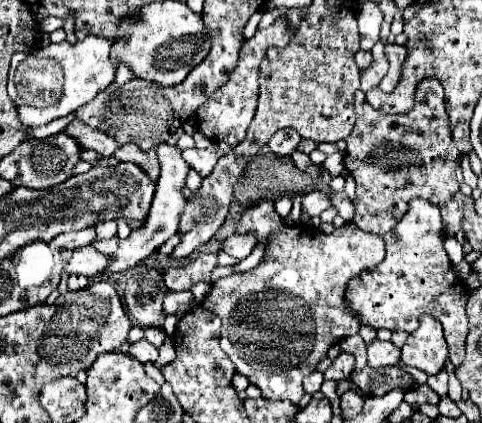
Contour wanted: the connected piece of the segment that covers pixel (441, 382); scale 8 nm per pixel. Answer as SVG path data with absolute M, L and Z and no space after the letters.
M440 371L438 375L432 375L432 377L428 377L428 387L434 391L434 393L438 393L438 395L446 395L446 391L448 391L448 375L446 375L446 371Z

